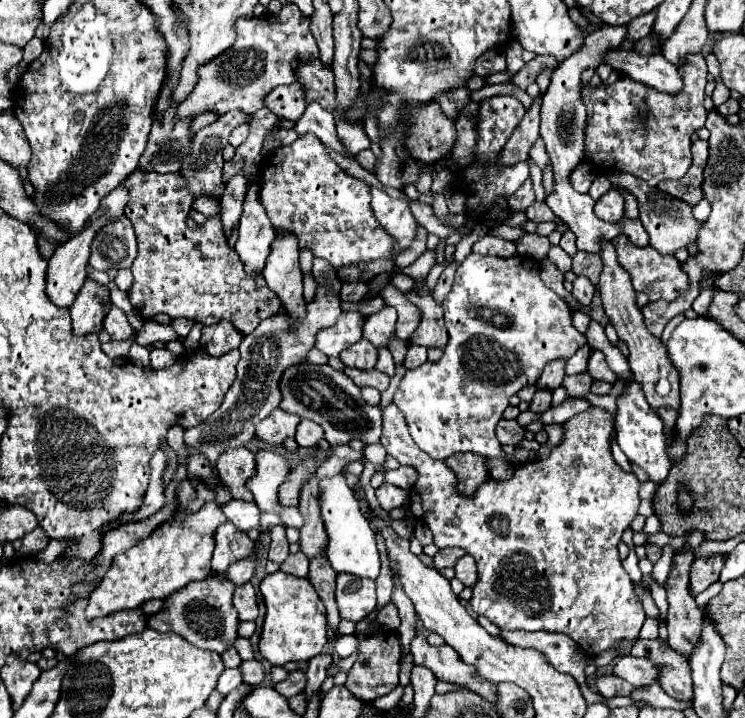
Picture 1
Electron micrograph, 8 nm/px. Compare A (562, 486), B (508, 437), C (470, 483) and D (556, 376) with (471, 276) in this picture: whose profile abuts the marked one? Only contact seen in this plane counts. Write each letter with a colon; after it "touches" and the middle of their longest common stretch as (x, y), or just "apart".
A: touches (412, 437)
B: touches (495, 433)
C: touches (467, 451)
D: touches (546, 364)

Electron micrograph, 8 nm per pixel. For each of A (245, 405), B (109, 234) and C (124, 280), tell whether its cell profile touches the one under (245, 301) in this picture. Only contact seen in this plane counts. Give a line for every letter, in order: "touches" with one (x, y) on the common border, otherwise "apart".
A: touches (261, 322)
B: touches (135, 237)
C: touches (133, 279)

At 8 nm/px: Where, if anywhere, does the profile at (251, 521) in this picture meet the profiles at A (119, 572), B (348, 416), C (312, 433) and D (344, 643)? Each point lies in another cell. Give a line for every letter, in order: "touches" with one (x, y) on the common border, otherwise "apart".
A: touches (224, 512)
B: apart
C: apart
D: apart

